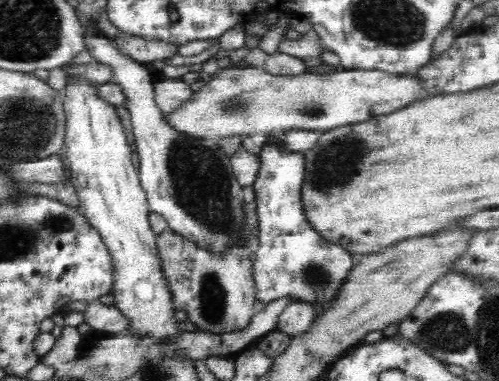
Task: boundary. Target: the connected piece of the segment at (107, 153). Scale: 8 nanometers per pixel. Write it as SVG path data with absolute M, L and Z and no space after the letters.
M68 75L61 88L63 112L65 112L66 134L64 137L65 160L69 164L70 177L81 201L81 209L89 223L100 233L112 261L112 295L114 306L131 321L131 333L136 336L153 336L157 340L173 339L179 327L173 319L173 301L168 281L163 277L162 262L151 230L147 213L150 211L146 193L143 192L139 176L131 162L131 148L127 144L125 129L114 105L107 103L98 94L99 85L93 85L86 77Z

